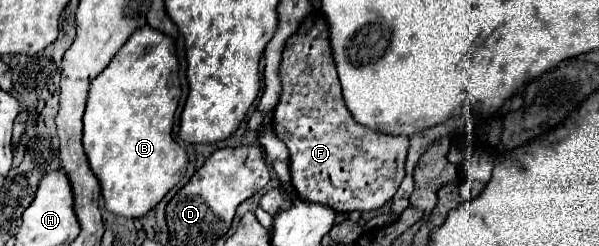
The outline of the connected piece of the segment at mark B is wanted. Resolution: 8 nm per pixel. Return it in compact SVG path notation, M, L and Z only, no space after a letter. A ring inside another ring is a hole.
M149 25L137 29L125 45L115 53L111 63L91 83L83 127L83 149L93 173L101 183L101 195L105 209L121 217L143 217L149 213L167 191L179 183L187 171L187 151L179 147L171 137L173 115L181 97L179 85L179 61L175 55L175 41L151 29Z

